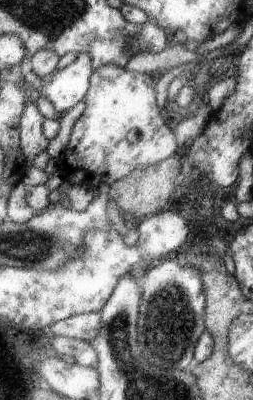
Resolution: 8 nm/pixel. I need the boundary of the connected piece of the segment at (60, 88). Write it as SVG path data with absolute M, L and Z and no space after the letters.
M81 52L75 61L51 77L41 79L42 92L49 99L57 114L63 115L76 104L83 101L91 89L94 73L92 55Z

